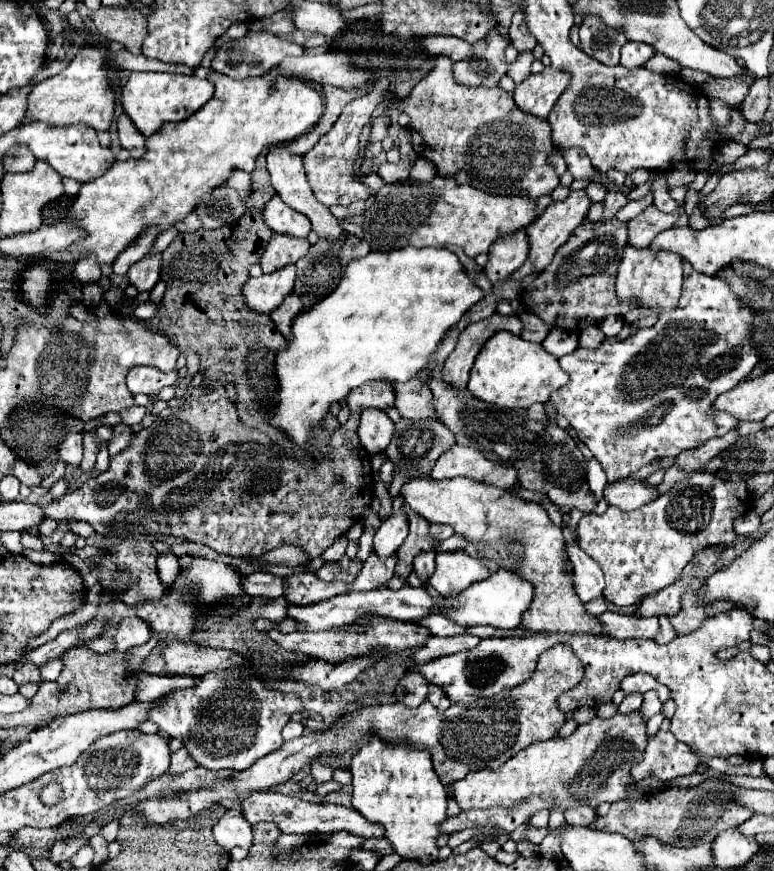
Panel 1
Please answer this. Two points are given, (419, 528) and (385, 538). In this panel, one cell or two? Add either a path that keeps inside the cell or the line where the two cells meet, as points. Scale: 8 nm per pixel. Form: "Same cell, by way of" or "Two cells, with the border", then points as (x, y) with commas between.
Two cells, with the border (397, 553), (398, 548), (400, 548), (400, 546), (404, 543), (406, 536), (408, 536), (409, 534), (407, 512), (406, 509), (403, 507)

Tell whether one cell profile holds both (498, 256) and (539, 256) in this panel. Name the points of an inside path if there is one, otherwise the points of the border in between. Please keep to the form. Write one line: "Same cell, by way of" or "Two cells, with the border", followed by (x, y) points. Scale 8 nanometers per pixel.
Two cells, with the border (511, 278), (512, 274), (520, 266), (524, 265), (524, 262), (526, 262), (530, 255), (530, 239), (526, 229)

